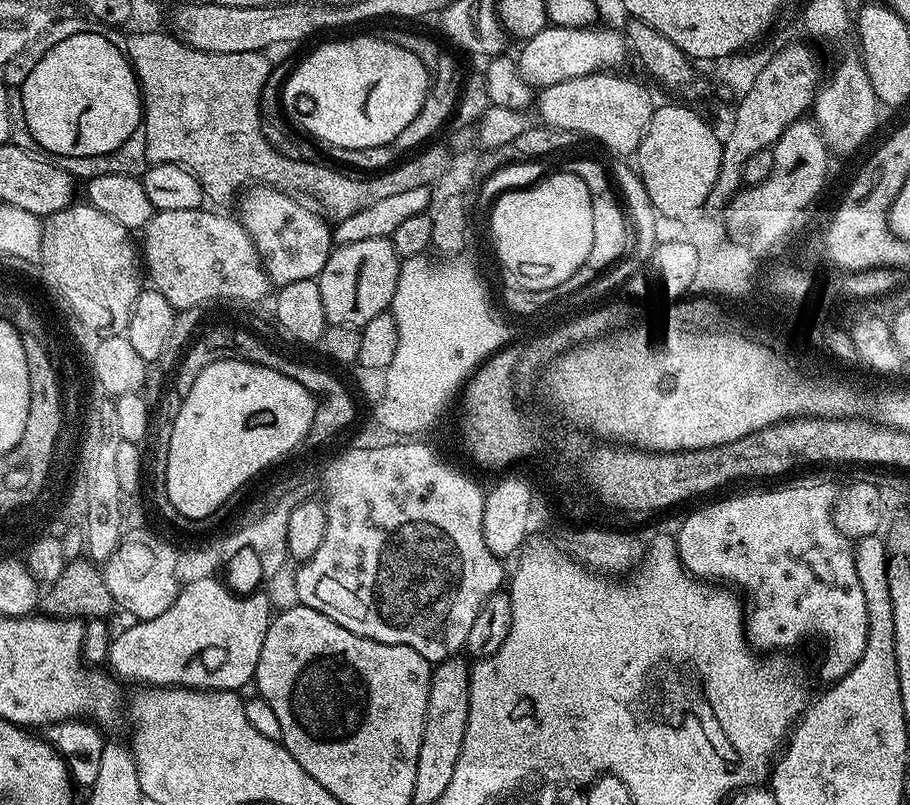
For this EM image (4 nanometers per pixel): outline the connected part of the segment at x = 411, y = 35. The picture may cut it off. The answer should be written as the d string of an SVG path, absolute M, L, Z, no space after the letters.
M404 32L401 36L397 35L395 37L395 42L398 46L402 46L406 50L418 54L428 71L428 93L426 94L426 102L422 106L418 118L414 118L414 122L410 122L410 126L406 126L406 130L402 130L402 134L398 134L398 138L394 138L394 142L388 144L392 147L393 157L394 152L403 157L405 154L427 145L431 141L428 139L443 124L447 125L451 121L462 91L462 75L460 76L459 70L456 69L455 58L438 41L431 40L428 36L419 36L416 32Z

